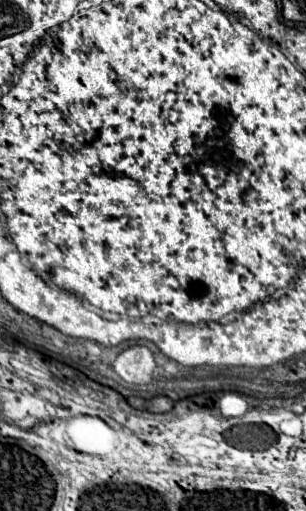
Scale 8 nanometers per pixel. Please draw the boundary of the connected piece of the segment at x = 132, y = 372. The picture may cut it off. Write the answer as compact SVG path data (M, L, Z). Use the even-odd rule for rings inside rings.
M134 345L116 357L112 367L126 383L142 385L142 383L150 383L156 363L152 351L146 345Z

